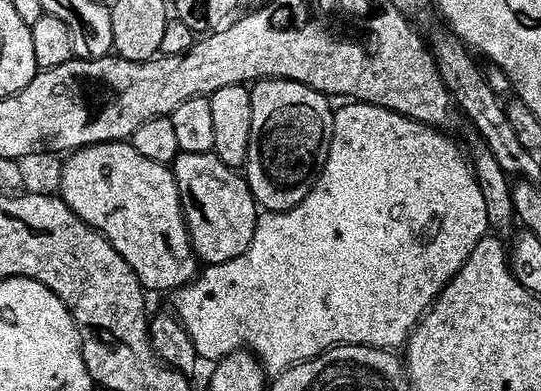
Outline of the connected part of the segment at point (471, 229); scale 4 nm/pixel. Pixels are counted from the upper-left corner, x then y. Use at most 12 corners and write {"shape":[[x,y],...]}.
{"shape":[[334,109],[308,195],[173,290],[201,360],[397,350],[487,236],[442,131]]}

